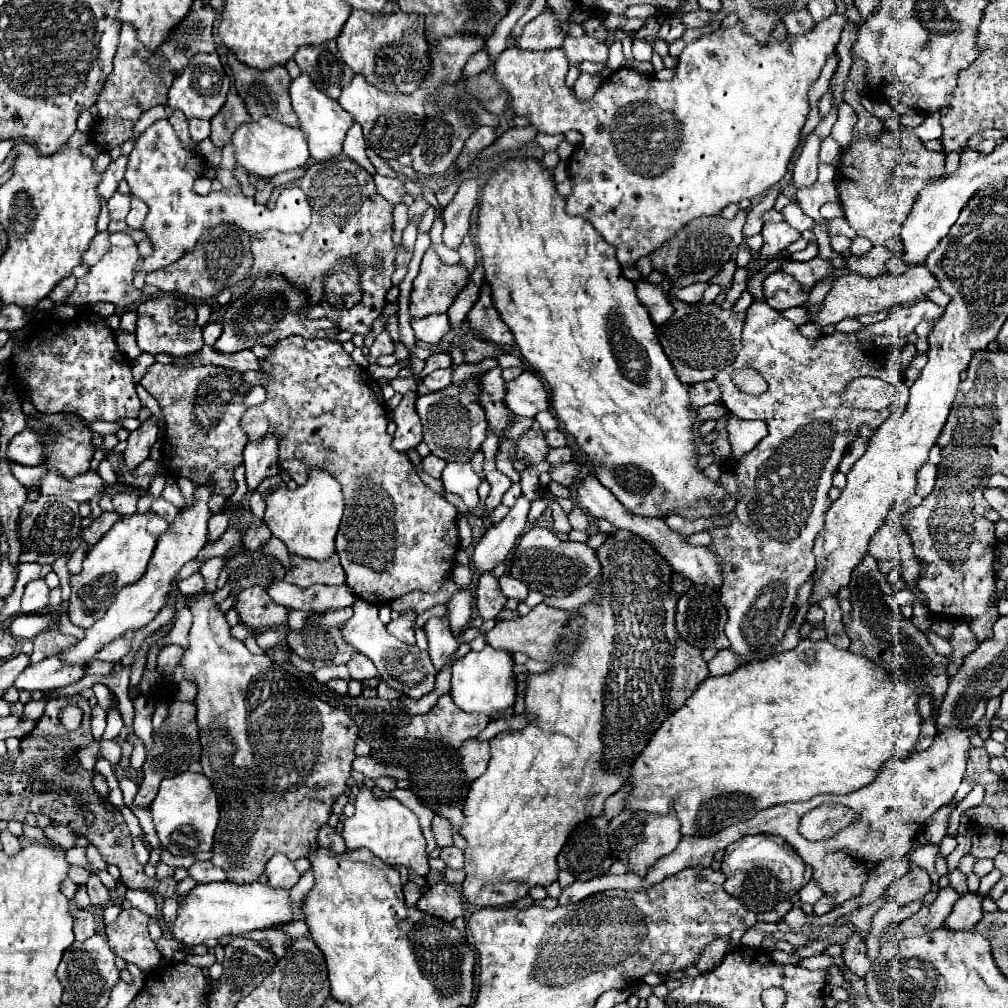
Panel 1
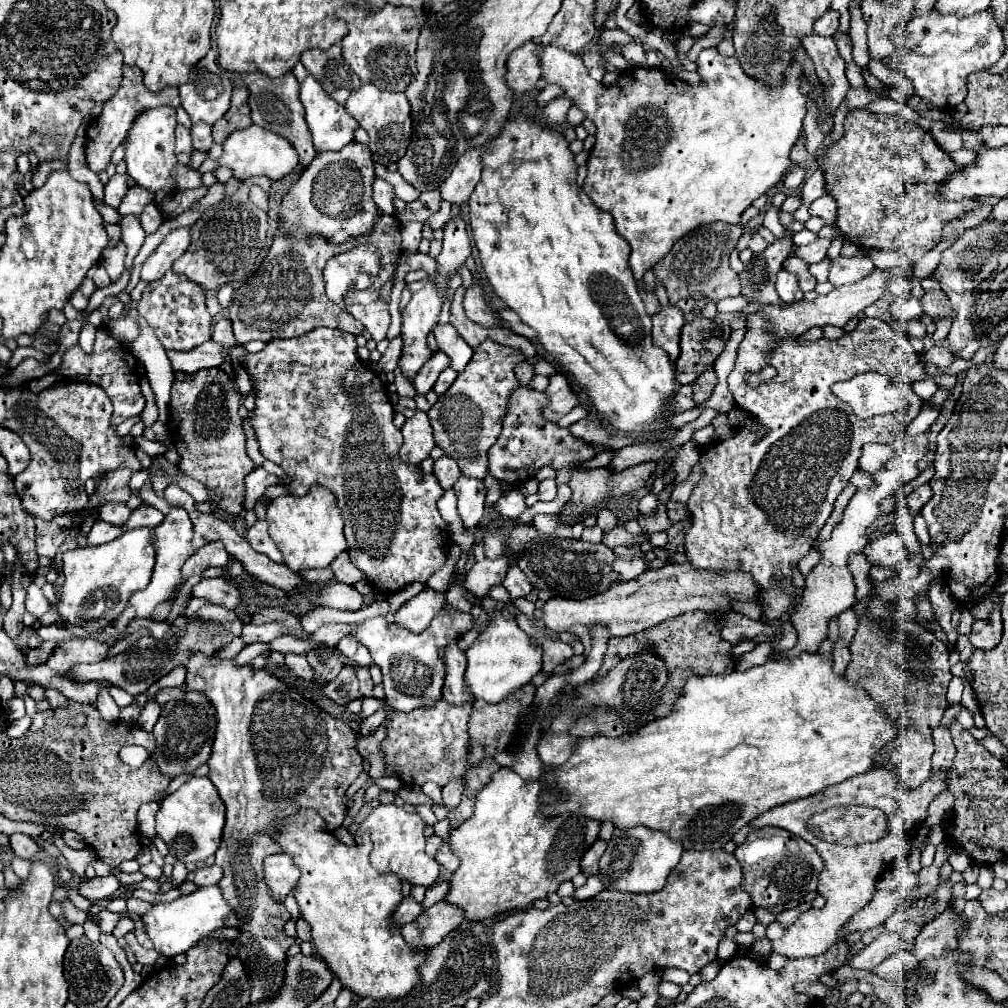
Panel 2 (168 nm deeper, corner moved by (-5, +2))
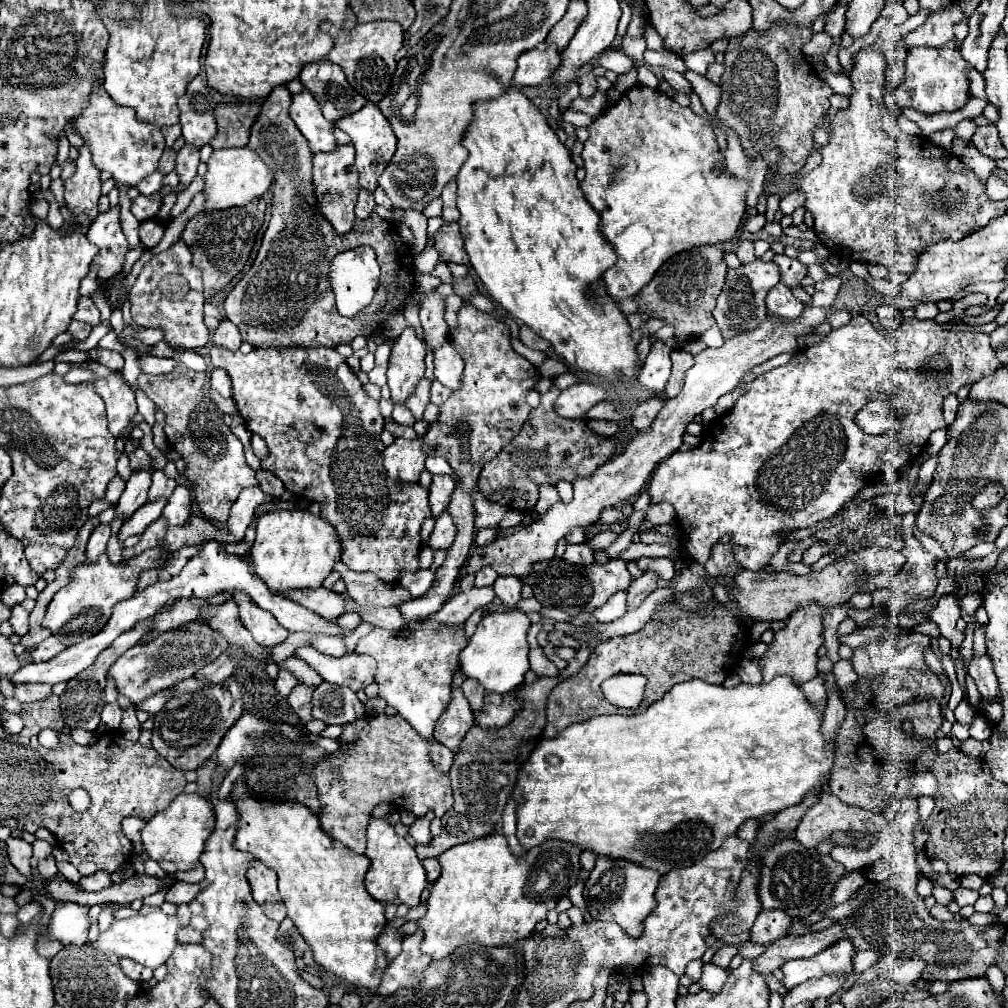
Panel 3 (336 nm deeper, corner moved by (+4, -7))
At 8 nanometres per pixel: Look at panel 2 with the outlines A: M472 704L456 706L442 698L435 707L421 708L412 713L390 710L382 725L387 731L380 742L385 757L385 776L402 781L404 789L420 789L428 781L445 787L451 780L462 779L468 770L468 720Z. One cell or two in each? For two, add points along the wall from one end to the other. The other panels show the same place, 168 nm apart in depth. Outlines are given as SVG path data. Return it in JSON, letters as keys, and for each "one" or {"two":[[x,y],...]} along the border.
{"A":"one"}

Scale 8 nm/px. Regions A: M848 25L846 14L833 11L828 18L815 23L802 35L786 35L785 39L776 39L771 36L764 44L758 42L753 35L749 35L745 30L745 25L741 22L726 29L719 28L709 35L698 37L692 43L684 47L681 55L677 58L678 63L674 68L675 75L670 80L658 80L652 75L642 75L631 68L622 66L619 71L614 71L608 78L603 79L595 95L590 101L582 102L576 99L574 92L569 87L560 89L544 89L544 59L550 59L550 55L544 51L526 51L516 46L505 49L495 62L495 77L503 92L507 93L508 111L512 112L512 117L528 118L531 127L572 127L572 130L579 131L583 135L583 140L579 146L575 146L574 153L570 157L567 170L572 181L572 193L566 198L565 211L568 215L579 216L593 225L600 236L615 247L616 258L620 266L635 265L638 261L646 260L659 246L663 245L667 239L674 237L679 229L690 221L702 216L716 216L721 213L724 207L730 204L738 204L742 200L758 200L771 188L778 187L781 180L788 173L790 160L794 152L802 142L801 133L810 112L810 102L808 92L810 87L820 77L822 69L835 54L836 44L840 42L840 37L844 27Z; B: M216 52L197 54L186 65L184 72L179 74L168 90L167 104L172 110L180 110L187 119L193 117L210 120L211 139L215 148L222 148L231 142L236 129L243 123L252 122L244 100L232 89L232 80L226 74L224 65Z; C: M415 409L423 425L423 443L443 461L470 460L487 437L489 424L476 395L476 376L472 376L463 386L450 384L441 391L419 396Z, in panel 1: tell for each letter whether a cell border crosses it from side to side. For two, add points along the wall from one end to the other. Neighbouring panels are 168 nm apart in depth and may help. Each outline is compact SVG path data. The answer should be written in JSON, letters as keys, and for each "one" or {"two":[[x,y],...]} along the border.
{"A":"one","B":{"two":[[231,88],[221,109],[209,119]]},"C":"one"}

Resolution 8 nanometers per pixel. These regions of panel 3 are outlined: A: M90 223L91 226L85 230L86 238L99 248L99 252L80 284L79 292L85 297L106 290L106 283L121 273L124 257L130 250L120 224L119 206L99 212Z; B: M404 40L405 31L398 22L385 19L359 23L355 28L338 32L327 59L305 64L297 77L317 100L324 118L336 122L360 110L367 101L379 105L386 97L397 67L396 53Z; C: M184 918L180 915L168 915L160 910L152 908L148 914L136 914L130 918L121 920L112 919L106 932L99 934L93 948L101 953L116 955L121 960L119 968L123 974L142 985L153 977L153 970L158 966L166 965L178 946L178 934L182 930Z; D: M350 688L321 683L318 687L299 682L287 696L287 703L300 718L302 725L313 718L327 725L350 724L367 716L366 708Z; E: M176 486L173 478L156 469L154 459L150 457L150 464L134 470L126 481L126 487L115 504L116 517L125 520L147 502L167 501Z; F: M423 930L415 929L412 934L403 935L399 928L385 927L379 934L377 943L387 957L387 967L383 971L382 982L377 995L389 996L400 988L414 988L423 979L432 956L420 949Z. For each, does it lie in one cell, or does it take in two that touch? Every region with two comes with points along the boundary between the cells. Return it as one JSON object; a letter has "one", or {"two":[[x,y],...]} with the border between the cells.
{"A":"one","B":{"two":[[327,59],[341,67],[348,83],[366,101]]},"C":{"two":[[120,958],[133,959],[147,966],[152,971]]},"D":{"two":[[315,687],[310,701],[310,714],[313,717]]},"E":{"two":[[156,469],[151,474],[151,483],[146,494],[147,501]]},"F":{"two":[[403,935],[400,941],[400,950],[387,963]]}}

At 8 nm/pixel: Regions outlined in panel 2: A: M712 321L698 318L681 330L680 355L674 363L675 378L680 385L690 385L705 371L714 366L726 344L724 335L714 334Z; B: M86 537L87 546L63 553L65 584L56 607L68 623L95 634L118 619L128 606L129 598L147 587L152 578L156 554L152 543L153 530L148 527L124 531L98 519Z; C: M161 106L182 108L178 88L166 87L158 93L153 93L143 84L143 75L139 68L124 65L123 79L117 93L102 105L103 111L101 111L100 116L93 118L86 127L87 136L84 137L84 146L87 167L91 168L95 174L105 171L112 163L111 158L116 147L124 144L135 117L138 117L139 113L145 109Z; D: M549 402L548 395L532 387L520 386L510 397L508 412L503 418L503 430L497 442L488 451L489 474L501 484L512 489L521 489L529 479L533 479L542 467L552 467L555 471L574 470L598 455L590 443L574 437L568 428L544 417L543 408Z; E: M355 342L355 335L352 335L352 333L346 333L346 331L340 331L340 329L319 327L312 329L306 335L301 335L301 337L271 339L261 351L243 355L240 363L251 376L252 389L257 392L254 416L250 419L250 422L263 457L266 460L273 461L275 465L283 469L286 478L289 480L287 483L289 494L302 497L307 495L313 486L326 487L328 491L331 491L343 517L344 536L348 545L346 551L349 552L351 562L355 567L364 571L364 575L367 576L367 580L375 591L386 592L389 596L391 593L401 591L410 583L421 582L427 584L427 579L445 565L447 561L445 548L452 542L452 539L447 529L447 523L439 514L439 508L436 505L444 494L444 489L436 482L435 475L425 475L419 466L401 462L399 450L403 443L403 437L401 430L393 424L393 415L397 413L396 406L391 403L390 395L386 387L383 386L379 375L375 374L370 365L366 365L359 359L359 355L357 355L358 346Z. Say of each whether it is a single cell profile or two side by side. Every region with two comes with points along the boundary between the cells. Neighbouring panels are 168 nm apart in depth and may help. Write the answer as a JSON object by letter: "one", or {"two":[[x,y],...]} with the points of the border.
{"A":"one","B":{"two":[[124,532],[108,542],[100,543],[96,546],[87,546]]},"C":"one","D":"one","E":"one"}

